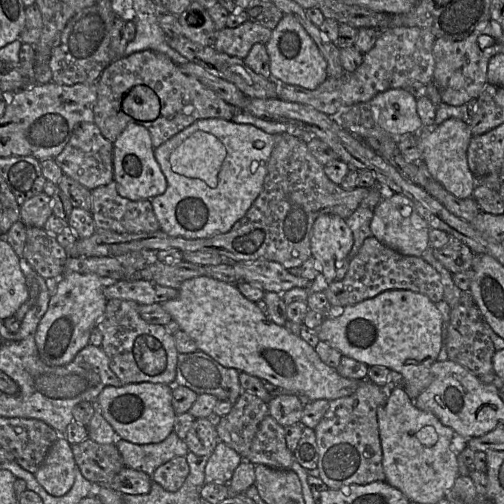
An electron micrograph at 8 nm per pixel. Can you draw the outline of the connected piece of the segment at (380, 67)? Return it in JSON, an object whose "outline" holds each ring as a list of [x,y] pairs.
{"outline":[[[419,27],[387,28],[379,32],[373,48],[363,55],[361,65],[342,77],[328,77],[317,89],[308,90],[296,85],[280,84],[277,98],[299,103],[322,112],[331,119],[341,108],[361,102],[370,102],[377,94],[389,89],[405,89],[414,83],[427,85],[433,80],[435,58],[433,48],[435,36],[427,29]]]}

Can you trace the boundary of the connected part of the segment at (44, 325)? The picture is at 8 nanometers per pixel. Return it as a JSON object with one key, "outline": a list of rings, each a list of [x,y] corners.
{"outline":[[[65,272],[49,307],[41,319],[36,333],[36,345],[40,357],[48,365],[66,365],[88,344],[92,330],[105,313],[107,299],[104,288],[107,282],[95,274]]]}

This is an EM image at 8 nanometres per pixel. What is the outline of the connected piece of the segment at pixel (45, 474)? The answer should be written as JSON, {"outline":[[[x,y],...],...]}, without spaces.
{"outline":[[[60,437],[49,450],[43,464],[35,473],[39,484],[55,497],[67,494],[75,482],[76,462],[72,445]]]}

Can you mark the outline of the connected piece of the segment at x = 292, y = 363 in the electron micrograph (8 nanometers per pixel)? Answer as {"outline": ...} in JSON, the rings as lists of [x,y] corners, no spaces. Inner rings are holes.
{"outline":[[[209,276],[182,282],[175,299],[162,304],[180,329],[219,364],[267,381],[304,401],[335,400],[353,394],[361,380],[342,377],[326,365],[315,349],[300,336],[289,332],[265,316],[257,305],[236,287]]]}

